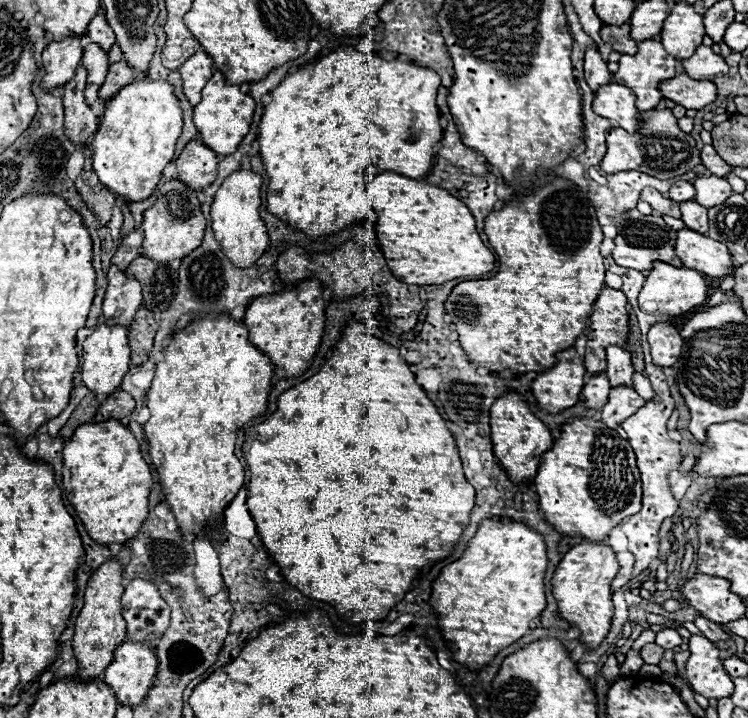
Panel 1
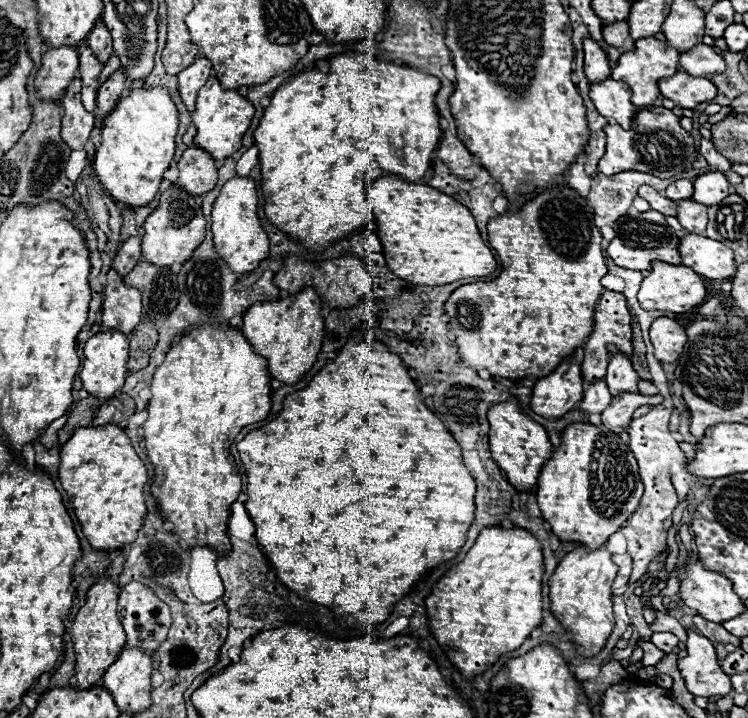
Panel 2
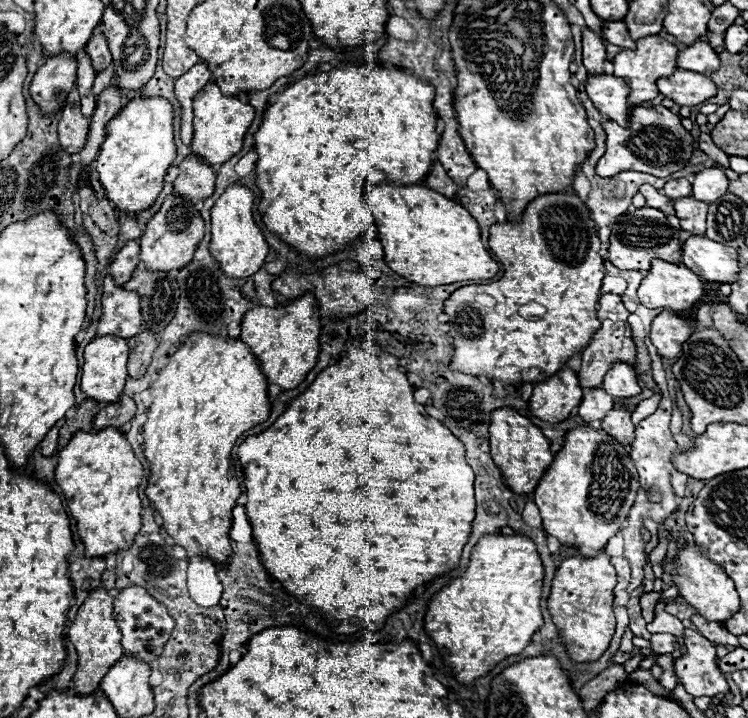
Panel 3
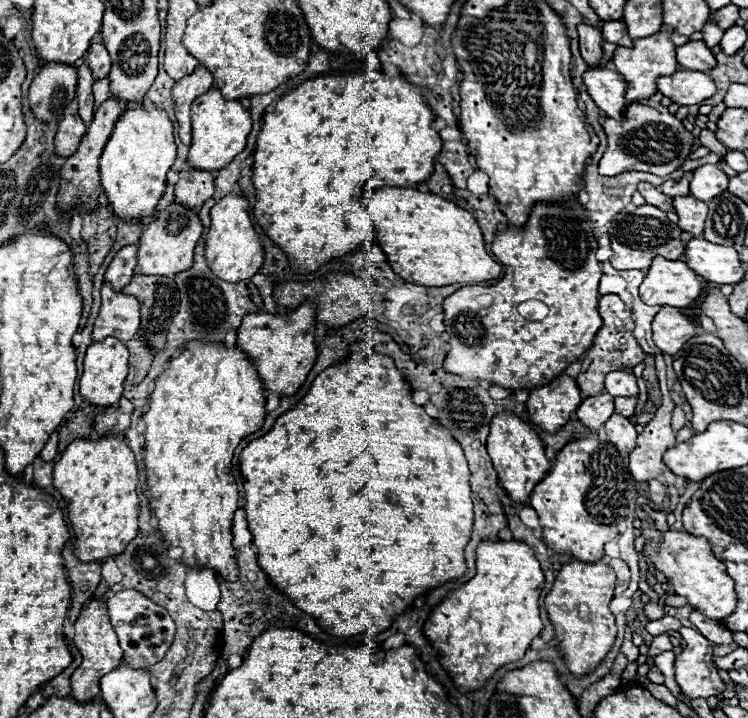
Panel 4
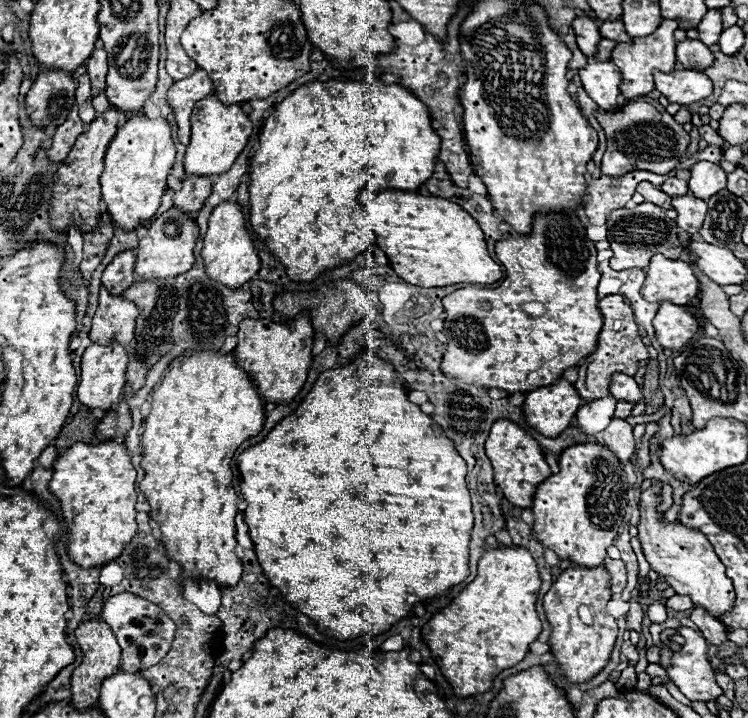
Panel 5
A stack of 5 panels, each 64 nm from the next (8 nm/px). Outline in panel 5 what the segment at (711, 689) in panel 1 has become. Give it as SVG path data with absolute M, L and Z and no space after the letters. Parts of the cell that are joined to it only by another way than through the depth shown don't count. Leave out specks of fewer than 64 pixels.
M680 626L676 630L684 636L680 652L672 652L670 668L666 670L678 690L692 702L710 702L724 694L714 680L714 668L708 662L708 642L698 630Z

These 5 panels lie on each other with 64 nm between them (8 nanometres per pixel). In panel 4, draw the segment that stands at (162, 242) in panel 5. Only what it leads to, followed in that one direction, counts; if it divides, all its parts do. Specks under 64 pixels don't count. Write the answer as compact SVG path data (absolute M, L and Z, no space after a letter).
M172 202L144 230L144 234L142 234L140 242L138 242L140 244L138 246L138 266L140 266L140 270L136 268L136 274L174 276L178 272L188 270L192 266L194 246L200 240L200 234L202 234L202 224L200 224L198 214L194 210L178 204L178 202Z

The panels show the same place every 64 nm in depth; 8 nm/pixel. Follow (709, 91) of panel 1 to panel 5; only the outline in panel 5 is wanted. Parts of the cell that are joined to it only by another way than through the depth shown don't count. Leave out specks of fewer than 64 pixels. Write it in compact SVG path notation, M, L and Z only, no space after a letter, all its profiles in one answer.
M672 70L670 74L654 74L656 90L670 102L688 106L712 94L712 82L698 70Z

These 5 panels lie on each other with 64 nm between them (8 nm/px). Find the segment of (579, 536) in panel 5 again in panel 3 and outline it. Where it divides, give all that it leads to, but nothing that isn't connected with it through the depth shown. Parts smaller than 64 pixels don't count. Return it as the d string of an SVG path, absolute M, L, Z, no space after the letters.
M582 426L566 434L562 450L554 456L550 468L544 472L542 480L534 490L534 504L540 510L542 526L548 536L558 538L562 546L576 548L584 558L594 558L598 552L604 550L606 542L620 530L622 522L628 518L638 490L640 482L632 458L628 454L628 446L614 442L614 438L610 438L610 434L606 434L604 430Z

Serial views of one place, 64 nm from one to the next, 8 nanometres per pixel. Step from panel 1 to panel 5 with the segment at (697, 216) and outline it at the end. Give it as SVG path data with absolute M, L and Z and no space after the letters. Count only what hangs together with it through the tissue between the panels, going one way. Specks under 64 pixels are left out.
M674 196L672 198L672 206L674 210L678 212L678 218L676 218L676 224L680 228L684 228L686 232L690 234L696 234L706 218L706 202L700 200L700 198L694 198L694 196Z

